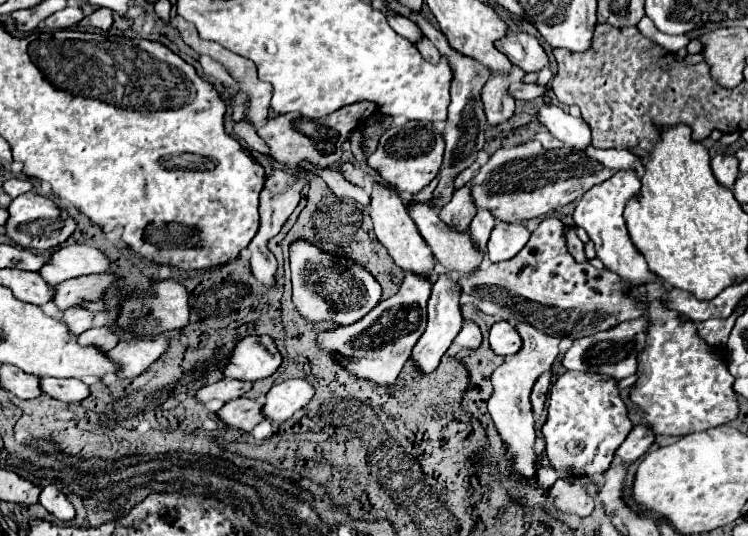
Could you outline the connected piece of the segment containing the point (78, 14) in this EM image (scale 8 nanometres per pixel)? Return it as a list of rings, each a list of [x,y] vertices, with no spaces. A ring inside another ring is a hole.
[[[65,7],[63,11],[53,13],[45,23],[47,23],[47,27],[51,27],[51,29],[67,29],[67,27],[79,23],[83,17],[85,17],[85,15],[83,15],[83,11],[81,11],[79,7]]]

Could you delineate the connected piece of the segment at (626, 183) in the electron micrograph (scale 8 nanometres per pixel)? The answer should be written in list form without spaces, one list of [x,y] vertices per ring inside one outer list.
[[[619,171],[611,179],[607,179],[605,183],[597,185],[597,187],[591,187],[579,199],[579,203],[575,207],[575,213],[573,213],[575,225],[583,227],[587,231],[587,235],[595,243],[597,257],[603,261],[603,265],[609,271],[617,273],[623,281],[627,281],[631,289],[645,287],[649,283],[655,283],[655,279],[657,279],[655,273],[651,273],[651,269],[647,267],[641,253],[637,253],[637,249],[633,247],[633,243],[627,235],[625,219],[623,219],[623,209],[625,209],[627,201],[637,197],[639,193],[641,193],[641,179],[637,177],[637,173],[635,171]]]

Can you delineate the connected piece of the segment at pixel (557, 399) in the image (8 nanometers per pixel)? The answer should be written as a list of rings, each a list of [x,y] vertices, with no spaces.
[[[565,371],[555,379],[549,391],[549,407],[547,407],[547,421],[543,423],[541,431],[545,437],[545,451],[551,461],[551,467],[561,473],[571,473],[573,477],[593,477],[597,473],[605,473],[611,467],[615,449],[625,441],[629,431],[633,429],[627,409],[623,401],[619,399],[617,381],[607,379],[603,375],[593,373],[577,373],[577,371]]]

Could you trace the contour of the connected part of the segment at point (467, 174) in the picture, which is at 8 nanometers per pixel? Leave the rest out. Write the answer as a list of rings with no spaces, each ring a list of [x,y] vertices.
[[[473,163],[471,167],[467,167],[465,171],[461,171],[459,175],[457,175],[457,179],[455,179],[455,187],[459,189],[459,187],[463,187],[463,185],[467,185],[471,179],[473,179],[473,175],[479,171],[479,163]]]

